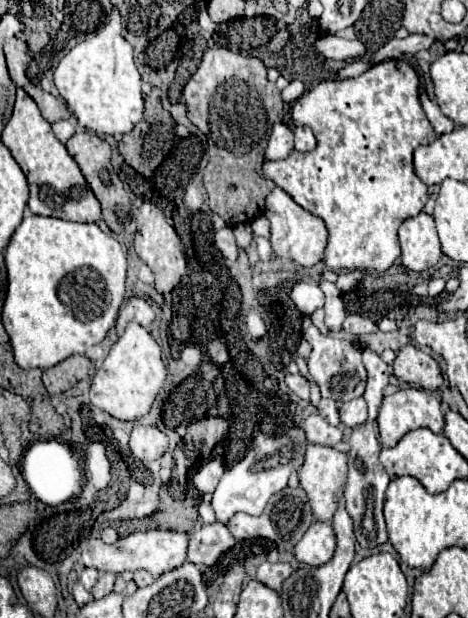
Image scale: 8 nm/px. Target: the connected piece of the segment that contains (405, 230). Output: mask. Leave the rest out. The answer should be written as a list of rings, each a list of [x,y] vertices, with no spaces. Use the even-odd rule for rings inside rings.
[[[425,212],[407,218],[399,226],[399,244],[401,244],[401,264],[409,270],[415,272],[429,270],[441,258],[441,244],[437,238],[435,222]]]

